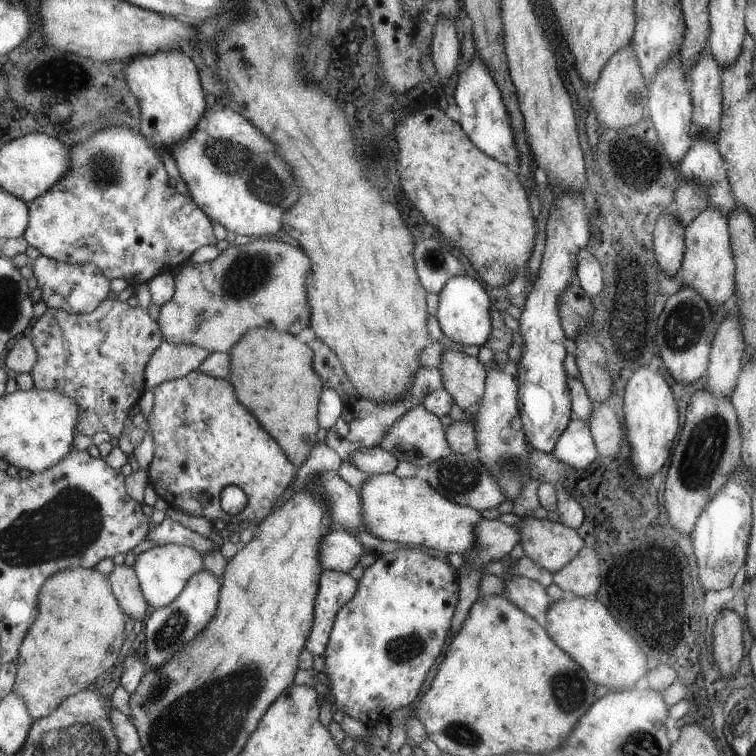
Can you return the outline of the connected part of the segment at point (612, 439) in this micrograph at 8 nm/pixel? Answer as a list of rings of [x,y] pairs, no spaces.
[[[599,403],[586,423],[599,456],[614,456],[621,442],[621,424],[607,403]]]

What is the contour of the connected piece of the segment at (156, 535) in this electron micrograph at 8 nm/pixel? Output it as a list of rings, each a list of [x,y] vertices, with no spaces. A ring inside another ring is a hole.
[[[165,517],[162,523],[149,524],[147,535],[143,536],[142,539],[149,540],[153,545],[167,543],[185,545],[200,552],[200,554],[206,553],[206,550],[214,545],[210,540],[202,538],[198,533],[183,527],[180,523],[172,521],[168,517]]]

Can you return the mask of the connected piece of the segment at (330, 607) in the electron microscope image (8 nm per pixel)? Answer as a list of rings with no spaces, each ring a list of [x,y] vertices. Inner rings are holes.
[[[322,570],[314,604],[314,620],[306,638],[306,650],[312,655],[322,655],[326,650],[335,615],[354,595],[357,586],[357,581],[348,573]]]

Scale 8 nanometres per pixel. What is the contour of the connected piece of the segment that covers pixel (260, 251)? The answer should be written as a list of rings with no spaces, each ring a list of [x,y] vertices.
[[[255,237],[251,238],[250,242],[242,245],[229,244],[229,246],[220,251],[213,260],[208,260],[201,264],[191,263],[190,260],[187,260],[187,262],[182,266],[182,270],[179,269],[175,274],[173,274],[174,295],[166,303],[163,303],[160,306],[158,312],[157,321],[160,332],[162,333],[162,338],[171,344],[193,345],[209,352],[227,352],[235,343],[238,342],[247,330],[253,327],[275,329],[276,331],[290,333],[295,336],[301,332],[303,328],[309,326],[309,320],[307,320],[309,310],[307,310],[307,298],[305,298],[305,296],[307,296],[307,282],[305,282],[307,272],[309,272],[309,258],[307,258],[307,256],[305,256],[305,252],[301,252],[299,248],[291,248],[291,246],[287,246],[287,240],[285,240],[284,237],[282,237],[279,242],[277,242],[277,237],[271,239]]]

